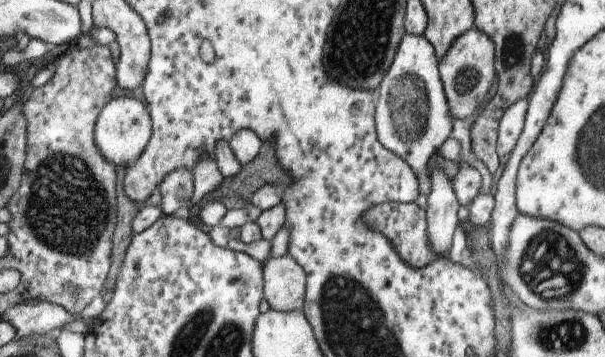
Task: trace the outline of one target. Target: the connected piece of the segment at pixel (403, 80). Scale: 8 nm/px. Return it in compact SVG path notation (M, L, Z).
M405 32L374 94L373 119L378 142L412 168L417 176L418 190L424 196L431 191L431 182L426 172L427 161L455 127L437 64L432 45L422 35L416 36Z

